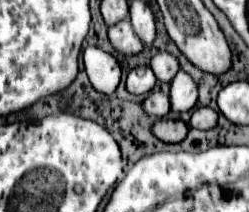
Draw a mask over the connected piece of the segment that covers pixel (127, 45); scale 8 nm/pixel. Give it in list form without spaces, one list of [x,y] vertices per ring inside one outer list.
[[[128,17],[122,19],[122,21],[118,21],[116,25],[108,27],[108,39],[124,55],[136,55],[136,53],[140,53],[144,49],[142,41],[136,37],[136,33],[134,33],[132,23],[130,23]]]

